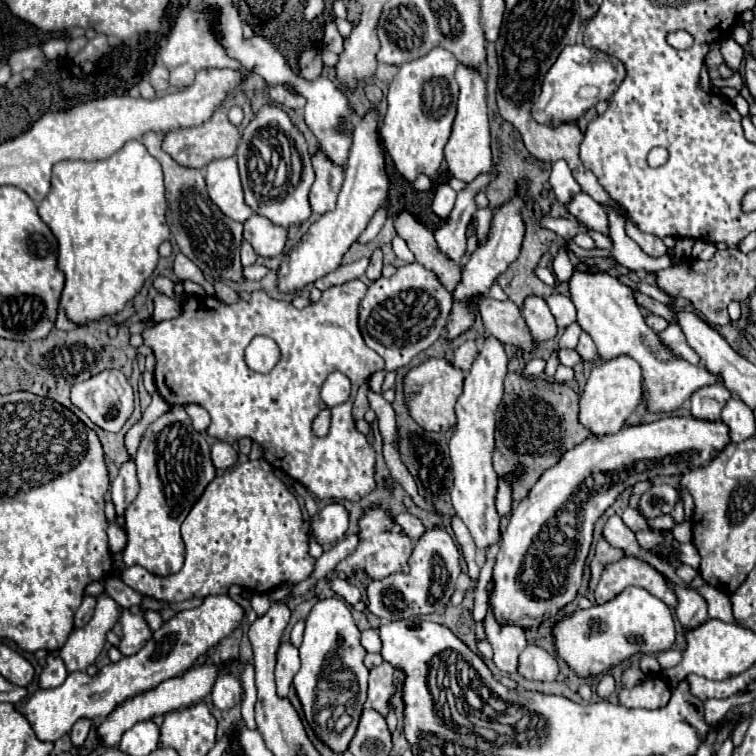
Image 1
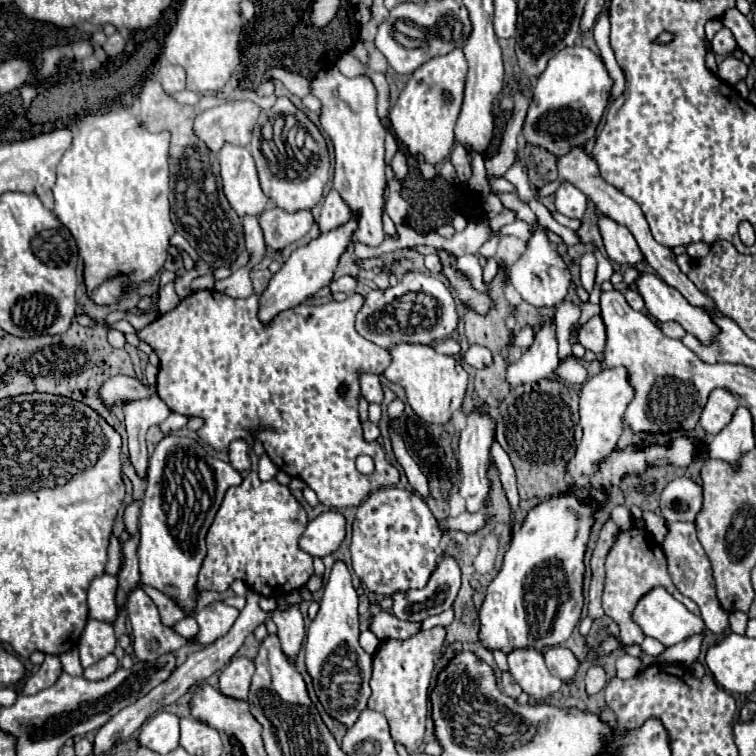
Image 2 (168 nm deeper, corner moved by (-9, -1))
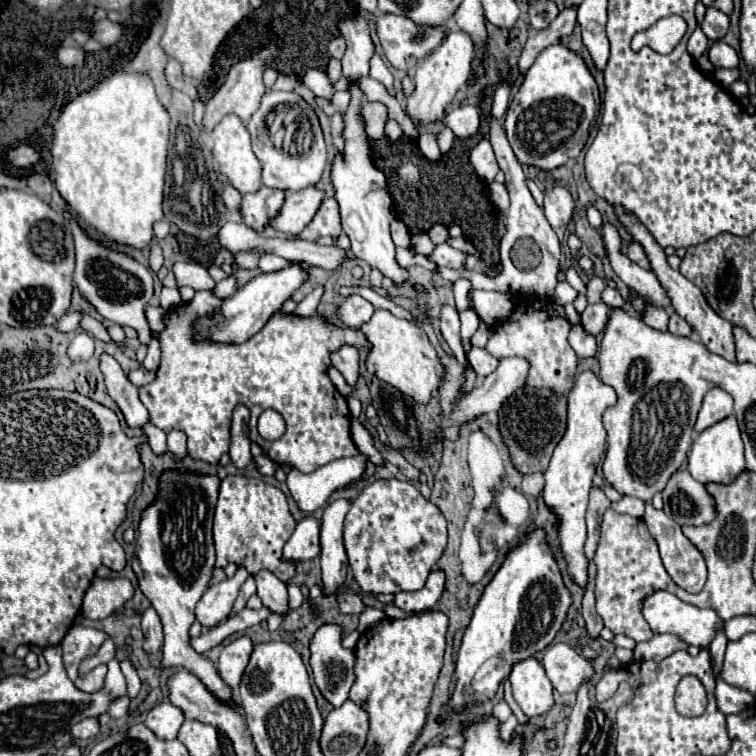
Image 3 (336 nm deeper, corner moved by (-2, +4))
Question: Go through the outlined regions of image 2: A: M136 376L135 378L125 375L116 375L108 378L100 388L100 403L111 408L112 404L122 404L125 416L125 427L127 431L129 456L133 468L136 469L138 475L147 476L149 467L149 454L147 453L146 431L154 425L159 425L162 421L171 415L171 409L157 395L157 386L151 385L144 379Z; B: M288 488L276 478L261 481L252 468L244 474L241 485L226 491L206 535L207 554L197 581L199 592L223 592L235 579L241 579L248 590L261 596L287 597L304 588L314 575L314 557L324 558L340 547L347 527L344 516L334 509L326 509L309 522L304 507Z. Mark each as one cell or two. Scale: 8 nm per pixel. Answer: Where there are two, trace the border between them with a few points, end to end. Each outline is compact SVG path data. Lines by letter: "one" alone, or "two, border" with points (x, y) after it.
A: two, border (156, 394), (152, 393), (137, 399), (127, 399), (122, 404)
B: two, border (309, 522), (299, 536), (297, 544), (312, 558)

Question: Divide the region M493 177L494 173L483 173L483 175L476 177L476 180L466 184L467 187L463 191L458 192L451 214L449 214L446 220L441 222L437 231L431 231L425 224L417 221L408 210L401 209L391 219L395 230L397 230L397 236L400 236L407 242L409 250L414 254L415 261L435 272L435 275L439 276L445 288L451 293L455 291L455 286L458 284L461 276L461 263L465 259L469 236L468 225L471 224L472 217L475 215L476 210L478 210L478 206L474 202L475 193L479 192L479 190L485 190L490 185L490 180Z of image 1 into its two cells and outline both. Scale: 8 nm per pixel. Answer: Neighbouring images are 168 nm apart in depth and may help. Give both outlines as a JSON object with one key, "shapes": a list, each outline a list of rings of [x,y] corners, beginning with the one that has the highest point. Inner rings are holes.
{"shapes":[[[[483,173],[476,177],[476,180],[466,184],[467,187],[458,192],[451,214],[441,222],[438,230],[433,232],[439,252],[454,264],[461,265],[465,259],[469,236],[468,225],[471,224],[472,217],[478,210],[474,202],[475,193],[485,190],[493,177],[494,173]]],[[[401,209],[391,220],[397,230],[397,236],[407,242],[409,250],[414,254],[415,261],[435,272],[445,288],[453,293],[460,280],[461,265],[454,264],[452,260],[448,260],[444,254],[439,252],[433,237],[434,231],[417,221],[408,210]]]]}

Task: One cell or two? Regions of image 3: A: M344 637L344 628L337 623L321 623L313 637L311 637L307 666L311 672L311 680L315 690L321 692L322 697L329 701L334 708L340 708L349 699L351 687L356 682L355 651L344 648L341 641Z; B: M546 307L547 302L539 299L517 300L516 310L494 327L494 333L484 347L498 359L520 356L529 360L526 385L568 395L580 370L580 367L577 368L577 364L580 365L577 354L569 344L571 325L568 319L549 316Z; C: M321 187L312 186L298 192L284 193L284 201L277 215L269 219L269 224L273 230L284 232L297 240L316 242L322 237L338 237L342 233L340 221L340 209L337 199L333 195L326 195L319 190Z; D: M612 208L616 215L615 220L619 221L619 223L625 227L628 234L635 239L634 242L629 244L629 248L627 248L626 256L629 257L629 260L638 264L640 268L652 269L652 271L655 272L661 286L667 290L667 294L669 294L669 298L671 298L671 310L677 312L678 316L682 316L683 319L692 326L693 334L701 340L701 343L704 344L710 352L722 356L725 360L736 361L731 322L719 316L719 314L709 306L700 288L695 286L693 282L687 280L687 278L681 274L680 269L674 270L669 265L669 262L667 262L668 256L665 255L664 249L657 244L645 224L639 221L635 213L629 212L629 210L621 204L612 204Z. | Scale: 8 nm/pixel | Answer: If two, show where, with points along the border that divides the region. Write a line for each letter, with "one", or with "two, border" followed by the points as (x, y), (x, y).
A: one
B: one
C: two, border (326, 195), (308, 223), (301, 231), (291, 236)
D: two, border (635, 241), (642, 247), (651, 268)

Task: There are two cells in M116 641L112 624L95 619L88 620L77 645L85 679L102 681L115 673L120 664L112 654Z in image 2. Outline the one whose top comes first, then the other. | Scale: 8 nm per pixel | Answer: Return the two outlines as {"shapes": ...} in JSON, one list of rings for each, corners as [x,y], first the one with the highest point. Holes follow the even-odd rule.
{"shapes":[[[[89,619],[77,645],[82,667],[88,668],[111,655],[116,641],[112,624]]],[[[111,654],[104,659],[94,663],[88,668],[84,668],[83,677],[88,681],[102,681],[110,677],[118,669],[119,661],[115,655]]]]}

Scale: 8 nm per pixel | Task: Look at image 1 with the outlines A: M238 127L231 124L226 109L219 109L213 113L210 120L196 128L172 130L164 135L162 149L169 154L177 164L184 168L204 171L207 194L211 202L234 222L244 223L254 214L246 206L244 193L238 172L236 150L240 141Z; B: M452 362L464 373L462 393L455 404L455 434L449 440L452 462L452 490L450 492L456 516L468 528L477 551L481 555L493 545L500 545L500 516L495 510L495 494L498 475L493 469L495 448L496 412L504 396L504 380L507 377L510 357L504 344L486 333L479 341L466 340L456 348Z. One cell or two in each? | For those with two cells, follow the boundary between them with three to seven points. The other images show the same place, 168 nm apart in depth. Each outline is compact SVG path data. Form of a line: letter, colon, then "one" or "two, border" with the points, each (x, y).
A: two, border (235, 157), (213, 159), (204, 170)
B: two, border (479, 341), (476, 355), (465, 373)

